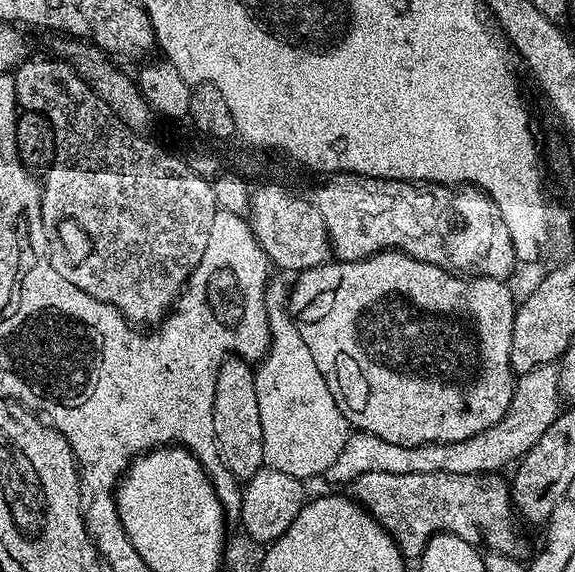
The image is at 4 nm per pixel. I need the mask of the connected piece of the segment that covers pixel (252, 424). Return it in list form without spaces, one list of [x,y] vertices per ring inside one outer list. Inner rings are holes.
[[[225,357],[217,372],[217,380],[214,383],[212,423],[220,458],[237,480],[252,478],[254,472],[264,469],[262,416],[258,416],[256,376],[253,367],[242,358]]]

